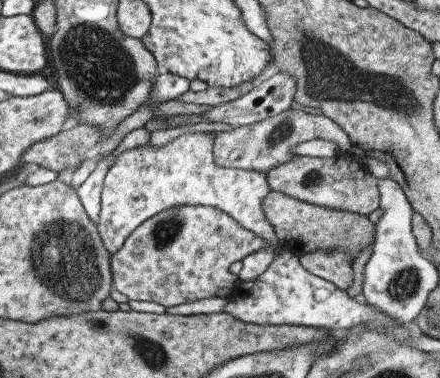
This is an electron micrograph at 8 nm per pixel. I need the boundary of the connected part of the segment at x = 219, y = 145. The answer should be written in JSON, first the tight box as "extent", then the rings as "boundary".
{"extent":[211,106,352,175],"boundary":[[[295,106],[256,123],[232,128],[229,131],[216,132],[212,136],[211,143],[213,162],[220,168],[257,171],[265,175],[271,167],[284,163],[294,156],[290,154],[290,147],[302,141],[310,141],[310,139],[333,141],[342,152],[352,147],[346,133],[329,117],[322,114],[308,114]]]}

